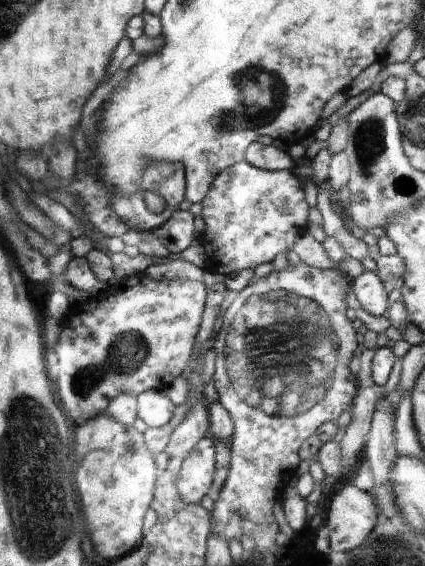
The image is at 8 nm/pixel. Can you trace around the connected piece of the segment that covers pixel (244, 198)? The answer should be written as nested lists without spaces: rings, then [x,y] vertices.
[[[246,160],[225,168],[214,180],[209,194],[202,200],[205,231],[202,242],[215,254],[215,268],[229,266],[231,272],[271,262],[279,252],[285,253],[297,242],[299,228],[307,224],[307,202],[301,184],[288,170],[267,171]]]

